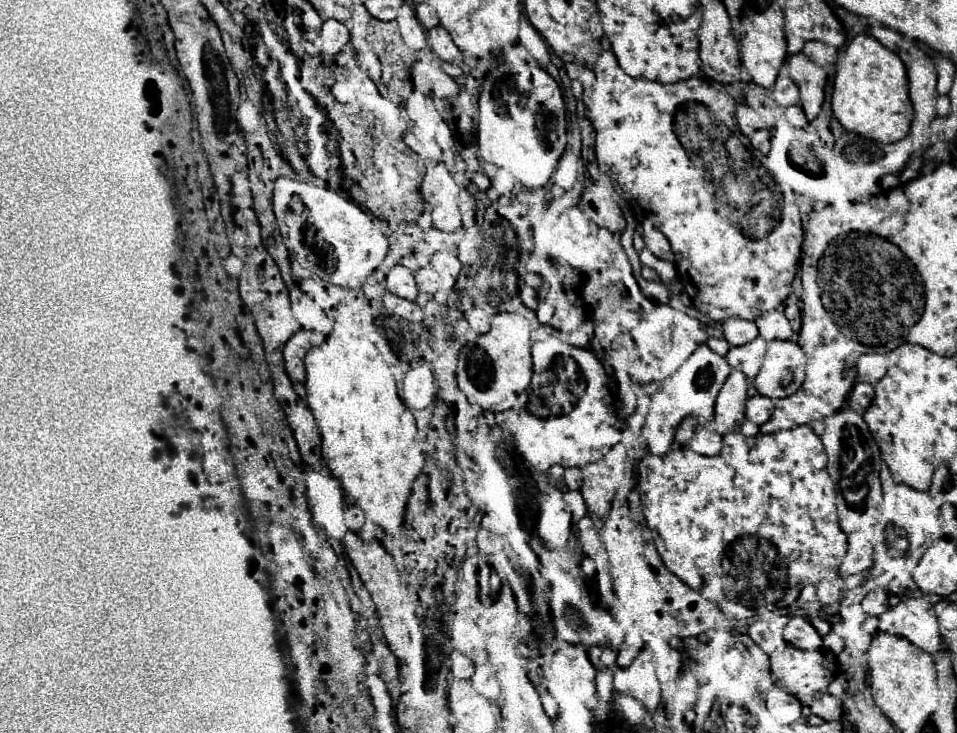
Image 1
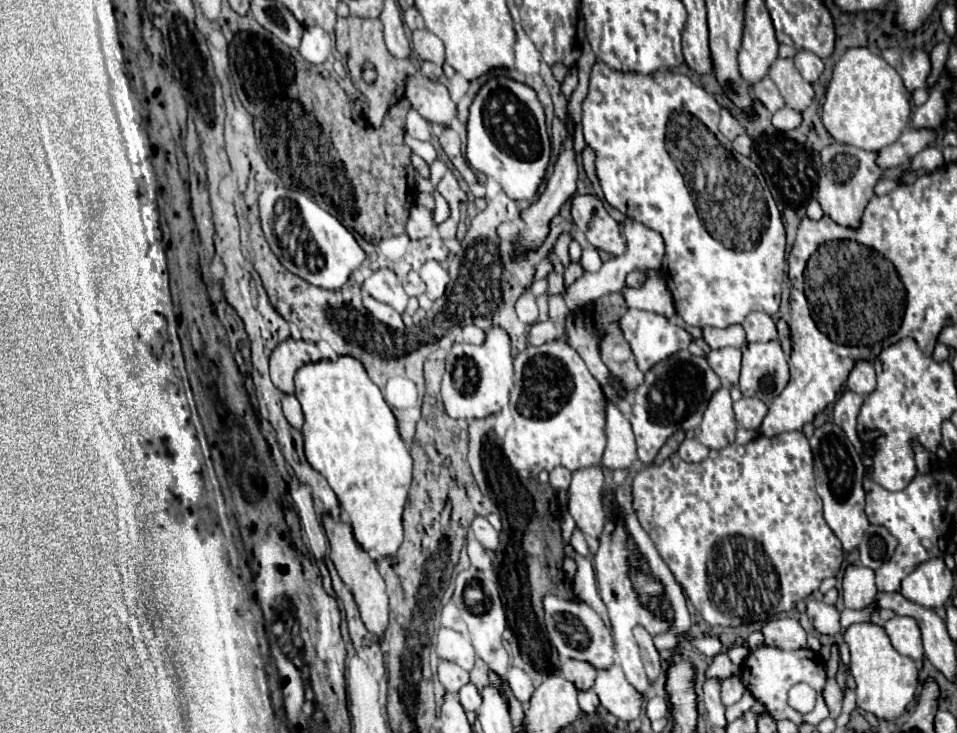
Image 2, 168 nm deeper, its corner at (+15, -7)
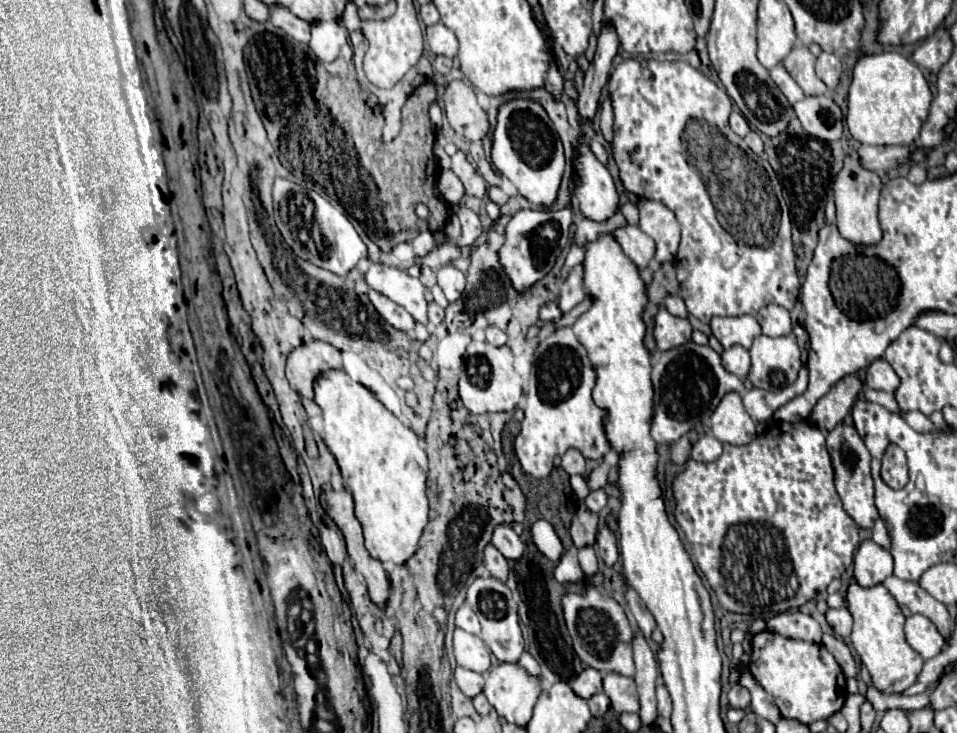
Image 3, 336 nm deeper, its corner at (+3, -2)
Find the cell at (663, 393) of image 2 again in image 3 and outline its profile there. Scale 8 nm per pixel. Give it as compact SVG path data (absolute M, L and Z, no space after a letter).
M686 342L668 352L662 352L660 360L652 368L654 382L654 418L652 418L652 438L662 444L676 442L682 434L690 432L696 422L708 424L710 414L720 404L722 396L728 392L742 394L746 388L738 376L726 372L720 364L720 356L710 346L698 346Z

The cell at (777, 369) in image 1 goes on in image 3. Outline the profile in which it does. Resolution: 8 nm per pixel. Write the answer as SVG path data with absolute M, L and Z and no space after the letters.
M760 334L752 348L752 368L750 382L762 390L780 390L790 386L798 378L798 370L802 366L800 348L794 336L770 338Z

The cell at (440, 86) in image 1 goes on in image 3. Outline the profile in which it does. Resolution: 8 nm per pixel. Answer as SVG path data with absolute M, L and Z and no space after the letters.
M454 80L446 86L444 94L446 116L452 130L466 140L482 140L488 130L488 116L476 102L474 88L462 80Z

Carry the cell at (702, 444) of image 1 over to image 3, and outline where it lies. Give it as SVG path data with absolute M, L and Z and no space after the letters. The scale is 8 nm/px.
M712 434L700 436L700 440L692 446L692 460L696 462L714 462L722 454L722 442L718 442Z

